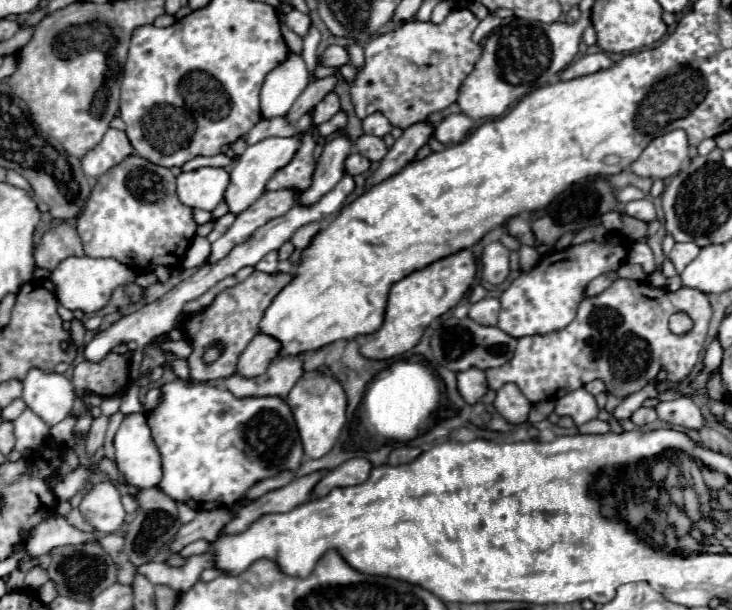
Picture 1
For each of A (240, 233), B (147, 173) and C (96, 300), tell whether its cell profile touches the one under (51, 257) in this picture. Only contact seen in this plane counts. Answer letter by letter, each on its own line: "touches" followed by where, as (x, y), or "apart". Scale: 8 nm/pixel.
A: apart
B: touches (79, 237)
C: touches (65, 259)

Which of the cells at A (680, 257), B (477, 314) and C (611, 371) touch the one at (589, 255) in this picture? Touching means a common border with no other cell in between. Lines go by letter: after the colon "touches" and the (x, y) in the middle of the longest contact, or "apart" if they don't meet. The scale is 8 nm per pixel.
A: apart
B: touches (498, 310)
C: touches (554, 330)

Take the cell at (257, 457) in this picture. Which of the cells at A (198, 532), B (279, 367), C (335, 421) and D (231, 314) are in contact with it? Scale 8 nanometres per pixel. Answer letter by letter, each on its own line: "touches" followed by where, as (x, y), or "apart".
A: touches (213, 508)
B: touches (249, 396)
C: touches (296, 427)
D: touches (206, 382)

